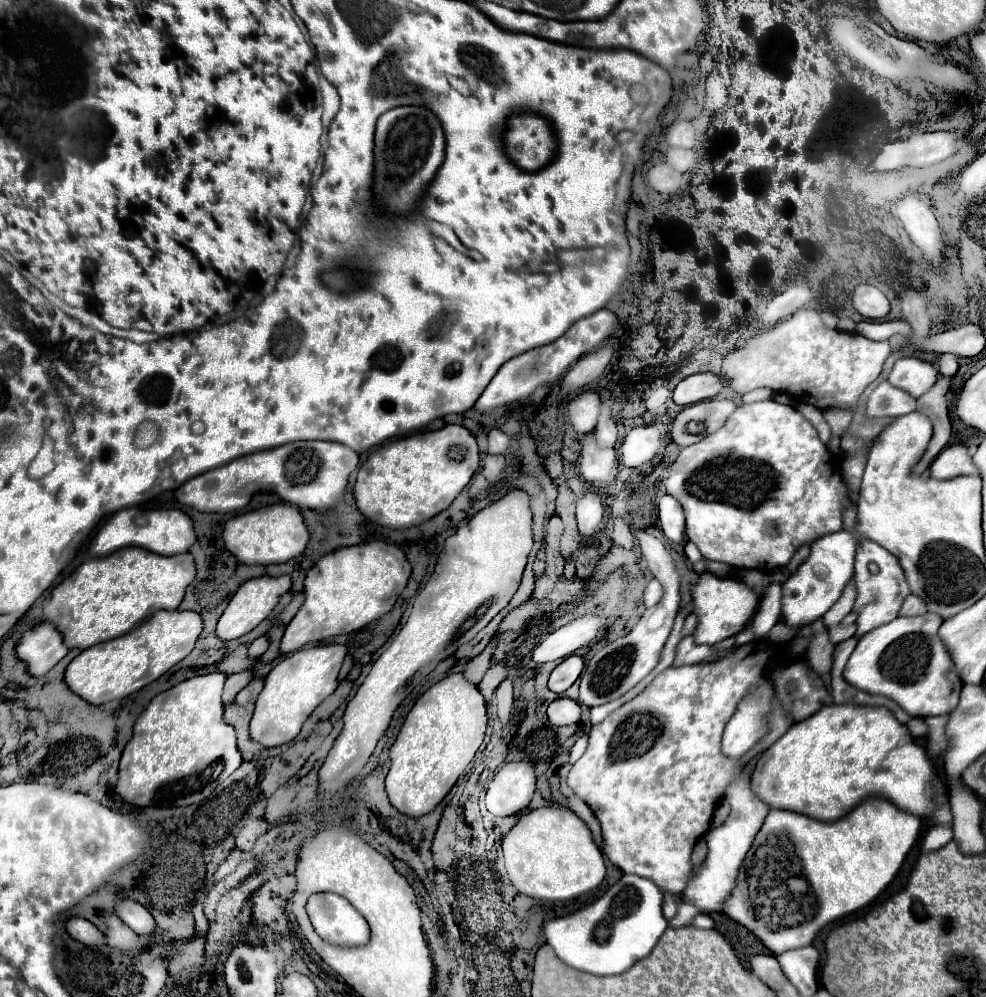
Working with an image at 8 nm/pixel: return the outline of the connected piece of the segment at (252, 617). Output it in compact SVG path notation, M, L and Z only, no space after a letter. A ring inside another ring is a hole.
M260 576L254 580L244 582L238 592L232 596L232 600L228 602L224 614L218 620L218 628L216 628L216 636L222 640L234 640L240 638L244 634L248 634L250 630L254 630L262 620L266 620L270 616L270 612L274 610L274 606L278 604L280 596L284 596L290 590L290 576Z

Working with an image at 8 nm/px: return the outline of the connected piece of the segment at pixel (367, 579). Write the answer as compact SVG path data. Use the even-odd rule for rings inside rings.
M368 542L360 546L338 548L322 556L306 574L304 604L286 626L280 652L290 654L306 644L314 644L338 634L362 630L392 610L410 578L410 564L404 552L386 542Z

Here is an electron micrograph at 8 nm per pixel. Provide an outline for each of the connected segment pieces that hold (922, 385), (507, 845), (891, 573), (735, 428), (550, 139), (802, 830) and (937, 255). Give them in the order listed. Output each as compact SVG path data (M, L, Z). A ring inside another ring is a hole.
M900 358L890 372L888 382L900 390L906 390L914 398L922 396L930 386L938 380L938 370L924 360L918 358Z
M550 806L550 808L536 808L528 814L522 814L518 824L504 836L502 850L504 850L506 872L512 880L512 884L518 888L518 892L522 892L530 898L536 898L536 900L548 900L548 902L576 900L578 896L596 890L606 876L604 856L602 856L600 848L594 844L588 826L568 808Z
M858 538L856 560L854 560L854 584L856 584L856 592L858 592L858 598L854 604L854 610L858 612L856 636L864 636L866 632L872 632L874 628L878 628L886 622L892 622L898 616L898 610L900 610L904 598L910 594L908 584L902 574L902 568L898 564L898 558L892 556L888 550L880 548L876 542L866 540L866 538ZM870 562L880 564L878 574L868 572Z
M774 400L740 404L718 432L680 452L664 486L684 508L686 536L706 560L760 570L786 566L800 544L838 532L842 528L842 508L850 504L848 486L834 470L832 454L820 442L816 428L796 408Z
M518 112L508 116L508 128L504 132L504 154L524 172L536 172L552 162L556 154L556 138L546 118L532 112Z
M878 796L866 798L848 812L848 816L836 822L812 820L788 810L770 810L752 842L752 850L748 850L744 858L726 912L730 914L730 920L748 928L774 956L808 946L824 926L866 908L878 898L900 870L908 850L918 840L920 828L922 820L918 816L900 810Z
M906 192L902 196L902 206L898 204L898 216L902 224L910 222L912 214L912 224L906 224L904 230L908 232L910 240L914 246L922 250L922 256L926 258L930 270L938 270L944 258L944 238L940 234L940 224L934 216L934 196L932 194L922 194L922 192Z

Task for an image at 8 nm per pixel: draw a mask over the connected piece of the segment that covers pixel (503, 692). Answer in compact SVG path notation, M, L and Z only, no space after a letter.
M505 678L495 691L497 714L502 724L507 724L511 720L513 709L513 682L510 678Z

